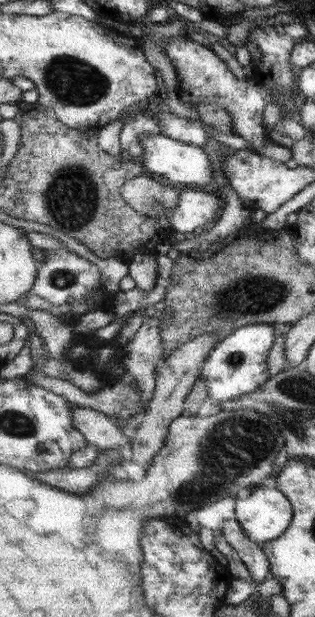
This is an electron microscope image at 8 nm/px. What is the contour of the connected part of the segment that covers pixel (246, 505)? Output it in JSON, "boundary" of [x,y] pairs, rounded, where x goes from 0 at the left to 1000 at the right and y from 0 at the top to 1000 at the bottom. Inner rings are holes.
{"boundary":[[[813,786],[784,807],[749,810],[746,831],[790,872],[841,885],[924,853],[930,818],[892,794]]]}

